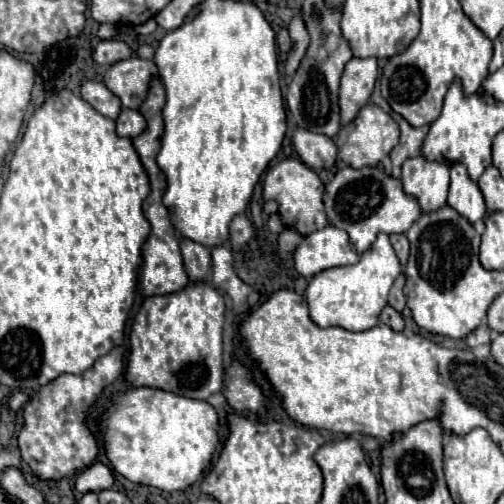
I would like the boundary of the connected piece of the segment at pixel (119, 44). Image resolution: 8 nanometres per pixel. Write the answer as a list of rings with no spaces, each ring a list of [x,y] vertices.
[[[103,40],[93,48],[93,60],[97,64],[115,64],[133,54],[131,46],[123,40]]]

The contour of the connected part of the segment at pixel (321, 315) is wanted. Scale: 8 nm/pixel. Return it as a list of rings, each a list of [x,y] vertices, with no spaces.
[[[379,234],[369,250],[365,250],[357,264],[329,268],[313,276],[307,284],[305,298],[309,304],[309,316],[319,328],[339,326],[351,332],[363,332],[377,324],[379,312],[387,304],[387,294],[401,274],[401,264],[393,252],[387,234]]]

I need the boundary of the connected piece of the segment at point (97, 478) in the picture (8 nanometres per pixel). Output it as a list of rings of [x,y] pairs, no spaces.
[[[101,462],[85,468],[75,480],[75,490],[87,494],[87,492],[101,492],[105,488],[111,488],[113,484],[109,484],[109,472],[111,472],[109,466]]]

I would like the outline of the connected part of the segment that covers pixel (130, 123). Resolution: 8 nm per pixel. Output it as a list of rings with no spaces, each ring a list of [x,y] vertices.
[[[123,108],[117,118],[117,134],[123,138],[135,138],[147,128],[147,122],[139,110]]]

